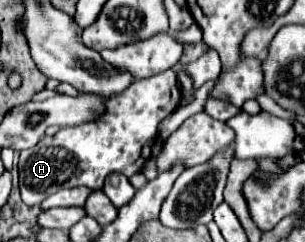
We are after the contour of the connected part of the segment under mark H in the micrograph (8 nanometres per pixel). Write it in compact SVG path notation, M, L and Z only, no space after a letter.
M167 70L145 80L135 80L131 88L127 88L127 92L109 98L109 108L105 108L105 112L99 118L83 122L79 126L61 128L55 136L45 136L35 148L23 150L19 160L19 186L23 202L27 206L39 206L49 194L61 188L86 186L92 190L101 190L109 174L125 174L127 178L131 178L137 172L141 172L145 162L151 158L151 148L157 138L159 122L167 118L179 106L179 102L181 102L181 88L177 76L173 70Z

